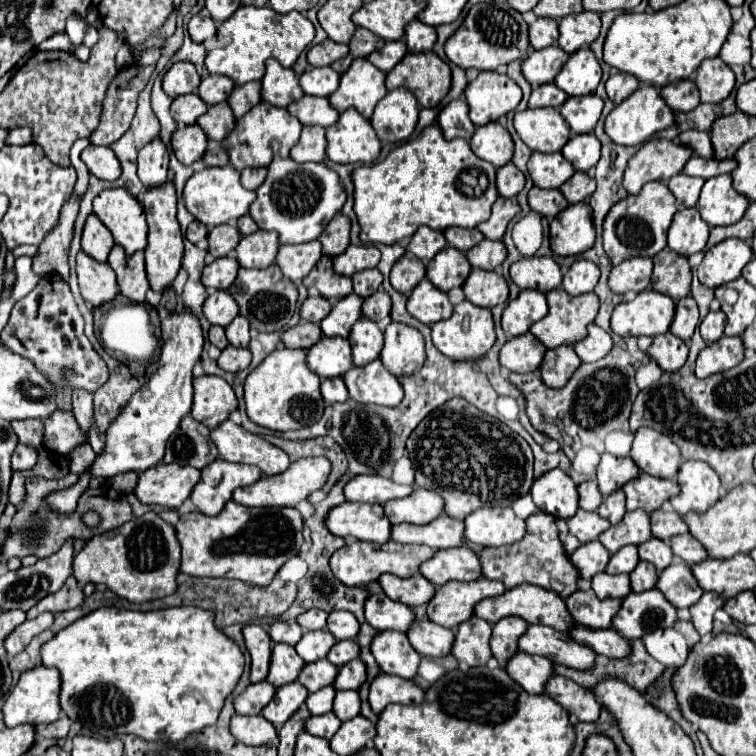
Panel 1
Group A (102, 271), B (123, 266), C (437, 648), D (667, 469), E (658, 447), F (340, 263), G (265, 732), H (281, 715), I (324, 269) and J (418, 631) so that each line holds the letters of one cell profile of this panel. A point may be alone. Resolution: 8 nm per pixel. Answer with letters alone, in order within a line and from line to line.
A
B
C J
D E
F
G
H
I

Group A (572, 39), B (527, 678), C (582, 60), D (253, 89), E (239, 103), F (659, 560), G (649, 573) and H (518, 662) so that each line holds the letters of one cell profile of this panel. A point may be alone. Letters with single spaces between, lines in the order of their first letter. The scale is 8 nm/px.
A
B H
C
D E
F
G

